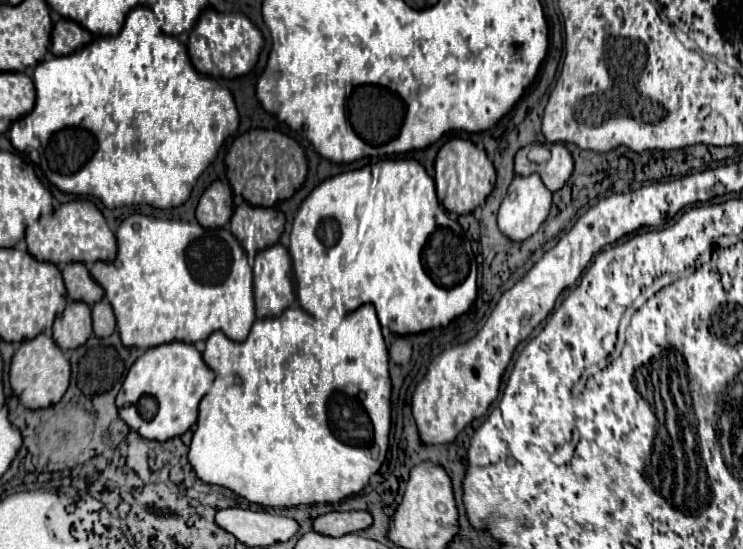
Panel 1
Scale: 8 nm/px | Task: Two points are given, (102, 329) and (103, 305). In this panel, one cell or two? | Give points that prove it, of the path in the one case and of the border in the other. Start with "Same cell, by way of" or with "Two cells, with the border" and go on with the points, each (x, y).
Same cell, by way of (102, 317)

